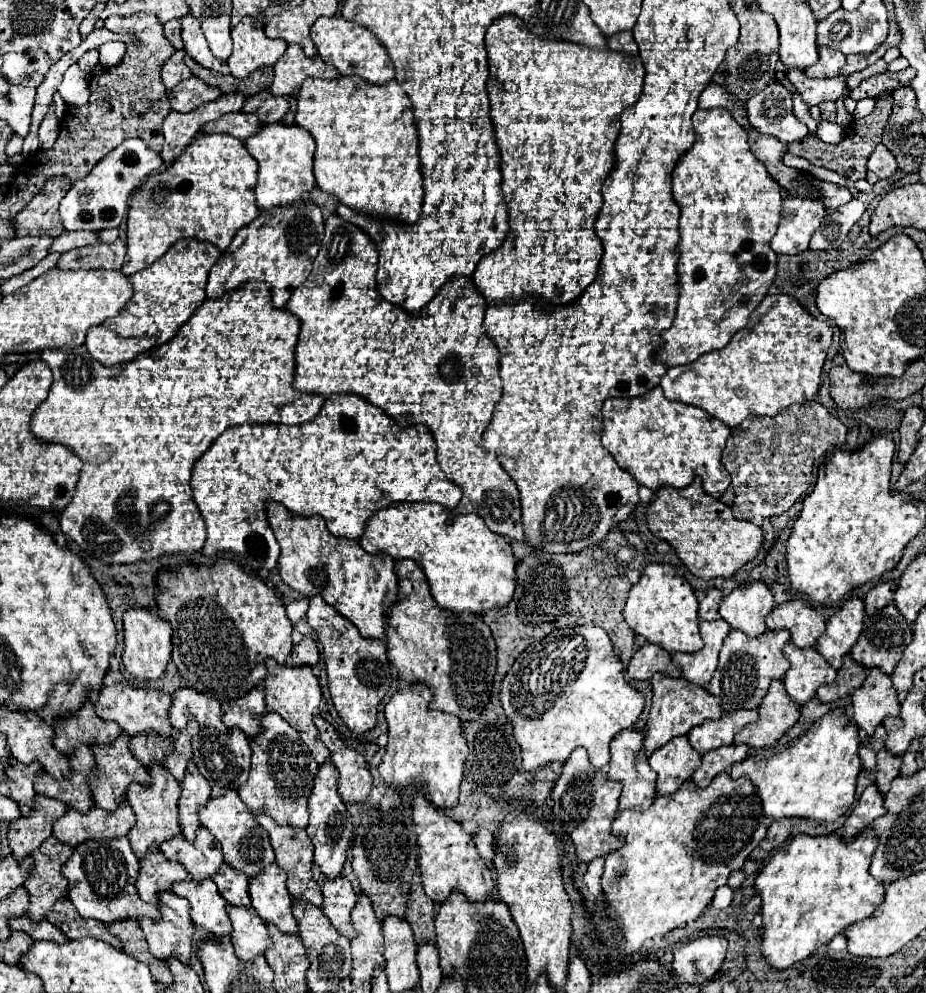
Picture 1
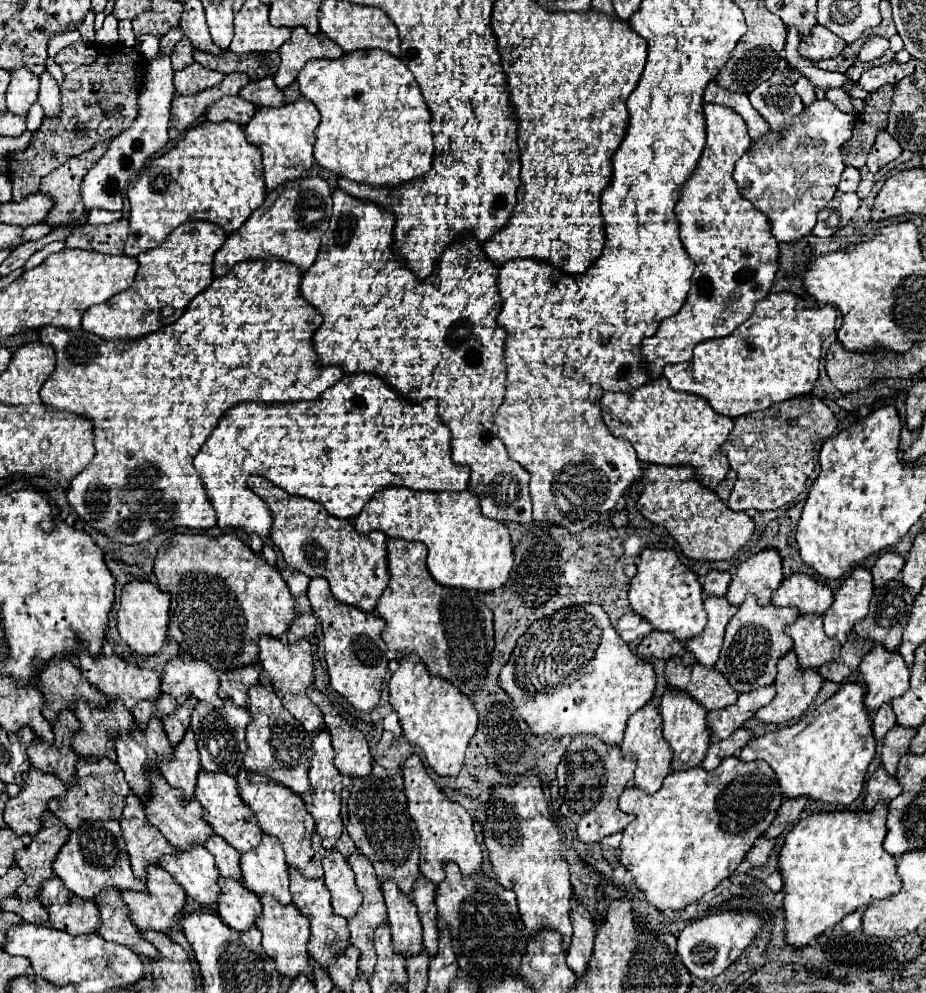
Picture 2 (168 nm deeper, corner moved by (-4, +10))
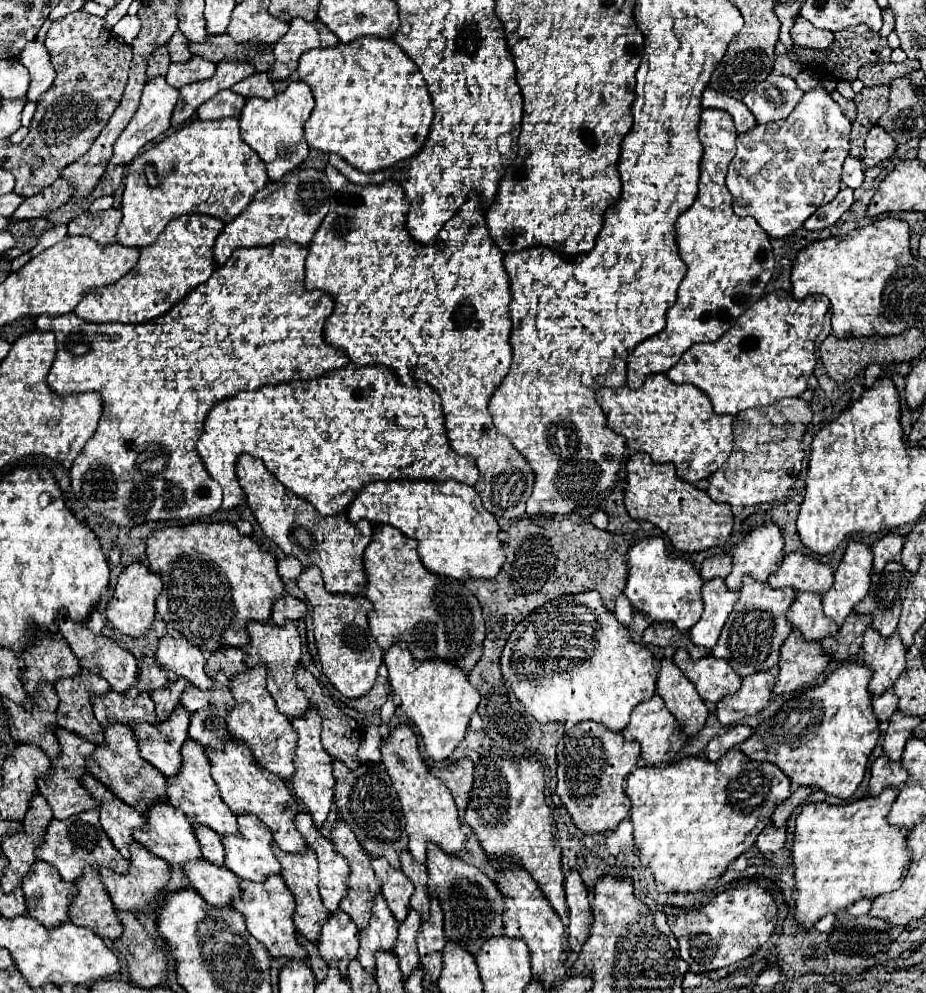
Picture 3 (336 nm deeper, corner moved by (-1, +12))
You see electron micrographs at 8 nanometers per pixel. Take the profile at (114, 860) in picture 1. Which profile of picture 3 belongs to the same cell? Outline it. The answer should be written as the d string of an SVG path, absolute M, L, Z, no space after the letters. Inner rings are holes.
M97 809L83 811L79 815L73 815L73 817L65 819L65 821L51 819L51 823L49 823L45 835L43 835L43 841L35 849L35 857L41 859L41 861L51 863L53 867L57 867L59 875L65 881L71 881L71 883L75 883L81 877L85 865L93 865L93 867L105 865L105 867L109 867L109 869L113 869L117 873L125 873L129 869L127 861L113 847L113 843L105 835L105 831L101 831L99 811Z

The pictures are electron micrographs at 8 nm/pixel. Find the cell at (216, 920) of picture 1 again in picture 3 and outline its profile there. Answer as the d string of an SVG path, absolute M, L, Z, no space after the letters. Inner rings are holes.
M165 799L165 803L153 803L153 807L149 807L149 815L145 815L145 819L147 819L145 827L137 829L133 833L133 839L137 843L141 843L147 851L151 851L153 855L165 859L167 863L179 865L179 867L183 867L189 859L201 859L199 843L193 835L191 823L185 819L183 811L173 809L167 799Z

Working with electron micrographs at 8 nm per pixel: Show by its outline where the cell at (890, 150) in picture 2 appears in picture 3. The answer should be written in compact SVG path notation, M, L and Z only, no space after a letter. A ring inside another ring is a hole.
M875 125L875 127L871 127L871 131L867 133L867 139L865 139L865 157L863 157L863 163L867 167L875 167L879 161L891 157L895 147L897 145L891 139L891 135L887 131L883 131L879 125Z

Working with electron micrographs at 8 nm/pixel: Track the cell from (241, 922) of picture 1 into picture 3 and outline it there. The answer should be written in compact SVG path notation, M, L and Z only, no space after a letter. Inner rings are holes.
M197 859L185 863L185 877L197 889L201 897L205 897L211 905L231 905L231 901L241 895L239 879L227 867L217 867L205 859Z

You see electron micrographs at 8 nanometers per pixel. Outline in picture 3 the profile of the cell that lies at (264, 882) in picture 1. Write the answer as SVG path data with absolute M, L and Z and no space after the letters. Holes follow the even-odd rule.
M249 813L237 815L237 823L239 823L237 835L223 835L221 837L221 843L225 847L225 867L231 869L239 879L249 879L249 881L263 881L271 873L279 875L281 865L271 851L273 837L271 837L269 827L257 815L249 815Z

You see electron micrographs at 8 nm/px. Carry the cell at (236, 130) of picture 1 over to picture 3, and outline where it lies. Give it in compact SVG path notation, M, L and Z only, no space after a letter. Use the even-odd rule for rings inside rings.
M225 89L225 91L219 91L213 99L205 101L205 103L197 109L197 117L199 117L199 119L239 117L243 105L245 105L245 97L241 97L241 95Z

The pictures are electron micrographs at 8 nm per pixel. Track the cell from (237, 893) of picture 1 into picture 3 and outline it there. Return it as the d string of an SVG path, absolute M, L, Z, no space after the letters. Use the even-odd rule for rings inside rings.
M193 825L193 833L197 835L197 841L201 845L201 857L215 865L223 865L225 849L221 845L221 837L205 825Z

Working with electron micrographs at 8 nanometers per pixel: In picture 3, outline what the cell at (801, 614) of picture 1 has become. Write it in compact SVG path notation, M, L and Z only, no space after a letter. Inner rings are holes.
M787 553L781 567L767 581L773 589L793 587L795 591L811 591L823 595L833 585L833 569L805 553Z

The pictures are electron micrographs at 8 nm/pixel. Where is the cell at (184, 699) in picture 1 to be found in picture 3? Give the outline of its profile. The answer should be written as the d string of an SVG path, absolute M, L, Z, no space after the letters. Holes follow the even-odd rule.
M167 633L165 637L161 637L159 649L155 653L159 665L167 669L169 681L175 681L181 675L203 691L211 689L211 679L203 669L207 663L207 655L199 647L193 647L193 643L185 639L171 639L171 637L181 637L181 635Z

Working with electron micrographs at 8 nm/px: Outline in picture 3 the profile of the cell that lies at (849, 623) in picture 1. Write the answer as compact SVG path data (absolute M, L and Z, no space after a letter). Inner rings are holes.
M851 541L835 571L833 587L823 595L823 611L827 617L843 625L853 607L867 595L873 571L871 547Z

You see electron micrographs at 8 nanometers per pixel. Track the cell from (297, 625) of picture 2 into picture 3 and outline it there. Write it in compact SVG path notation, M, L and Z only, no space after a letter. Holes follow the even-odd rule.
M283 595L273 603L271 621L277 625L283 625L287 619L299 621L305 617L305 611L307 611L307 605L301 599L291 597L291 595Z

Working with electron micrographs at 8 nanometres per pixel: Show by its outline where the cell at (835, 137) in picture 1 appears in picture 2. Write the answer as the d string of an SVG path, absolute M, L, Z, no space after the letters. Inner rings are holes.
M814 101L786 131L774 131L768 139L752 143L736 167L734 179L740 193L764 211L778 241L798 241L812 233L820 209L834 197L844 171L840 145L852 137L854 115L842 113L830 101Z

